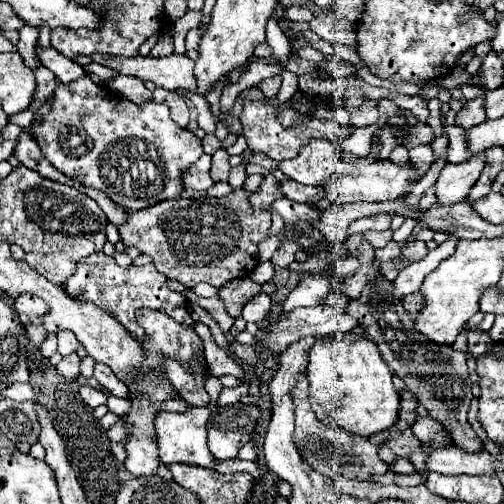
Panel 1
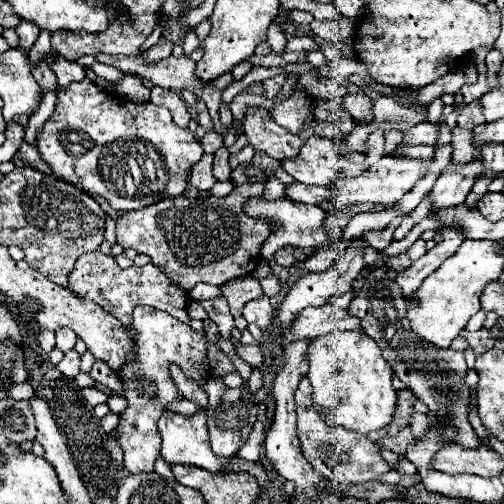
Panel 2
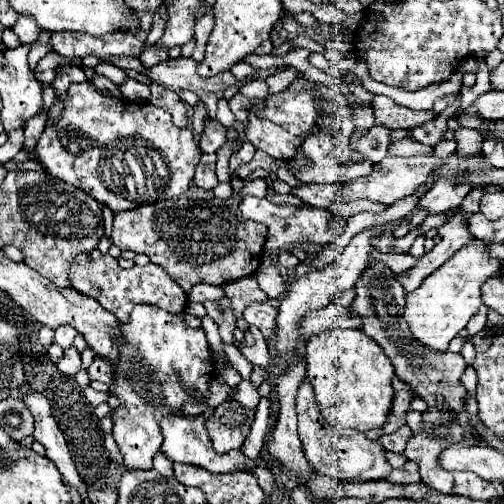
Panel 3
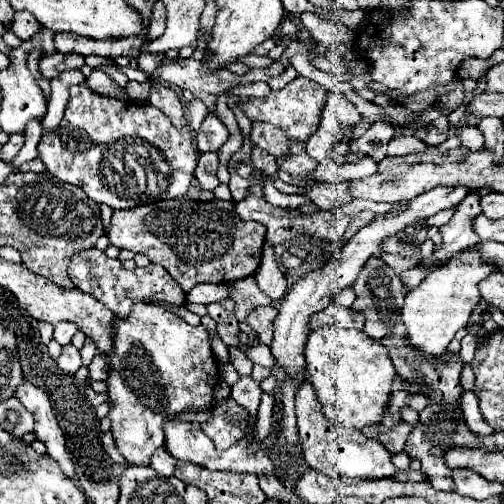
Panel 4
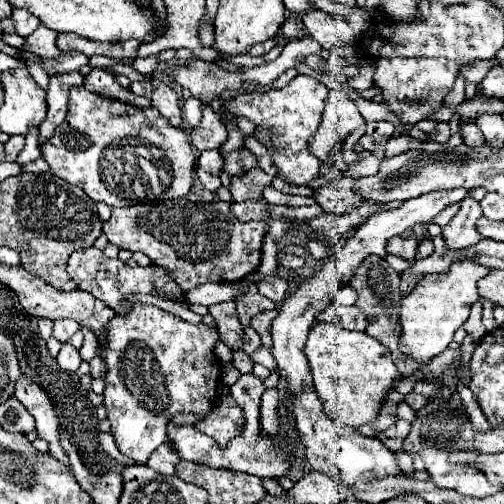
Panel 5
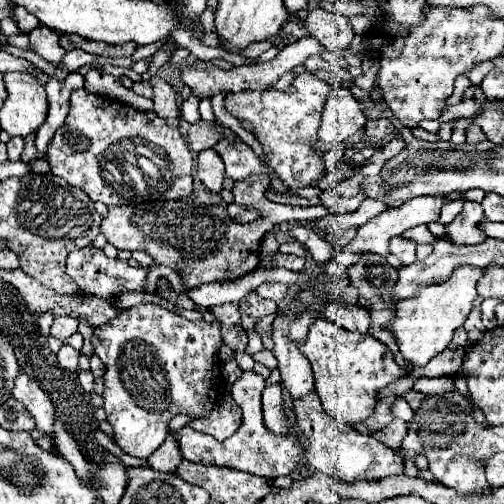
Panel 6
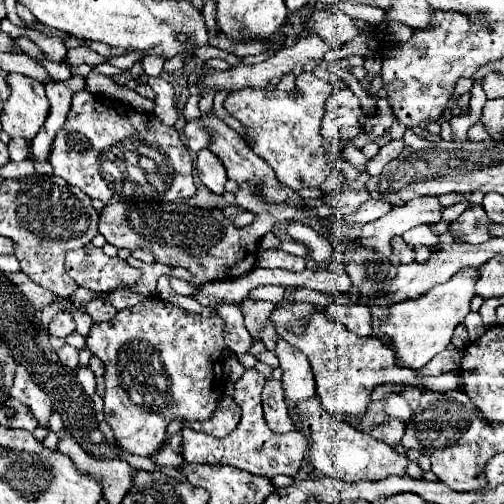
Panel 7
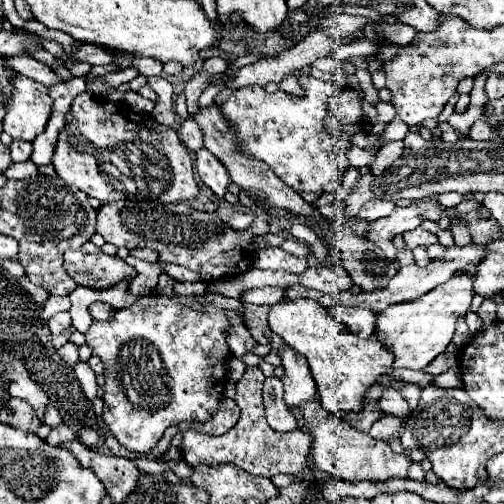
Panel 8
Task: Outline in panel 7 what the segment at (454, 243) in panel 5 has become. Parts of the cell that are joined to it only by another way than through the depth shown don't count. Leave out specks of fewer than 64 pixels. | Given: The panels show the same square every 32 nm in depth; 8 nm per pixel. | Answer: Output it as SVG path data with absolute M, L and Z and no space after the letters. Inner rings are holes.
M474 204L470 210L460 214L450 224L450 232L454 236L462 236L470 244L484 244L490 238L494 238L490 234L490 224L492 224L492 220L486 216L486 212L480 208L480 204Z

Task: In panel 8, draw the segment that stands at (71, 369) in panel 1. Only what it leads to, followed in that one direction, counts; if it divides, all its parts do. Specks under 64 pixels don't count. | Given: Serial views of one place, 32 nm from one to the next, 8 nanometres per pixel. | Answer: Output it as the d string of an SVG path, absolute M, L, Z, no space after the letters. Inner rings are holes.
M66 342L62 348L58 348L58 354L68 366L74 366L78 362L78 346L72 342Z

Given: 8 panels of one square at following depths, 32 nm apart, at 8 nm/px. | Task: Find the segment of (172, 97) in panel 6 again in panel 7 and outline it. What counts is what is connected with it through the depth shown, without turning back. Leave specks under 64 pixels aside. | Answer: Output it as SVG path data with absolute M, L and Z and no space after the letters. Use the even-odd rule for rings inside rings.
M158 76L158 78L150 80L150 86L156 92L156 100L154 100L156 106L154 106L152 114L156 114L156 118L162 120L164 124L174 126L176 118L178 118L178 112L174 108L174 90L172 90L172 84Z

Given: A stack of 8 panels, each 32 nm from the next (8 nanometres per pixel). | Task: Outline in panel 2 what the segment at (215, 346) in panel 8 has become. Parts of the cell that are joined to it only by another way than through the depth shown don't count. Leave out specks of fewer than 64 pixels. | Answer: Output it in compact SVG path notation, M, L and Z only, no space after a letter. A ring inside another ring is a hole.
M136 306L132 314L132 324L126 326L132 336L132 348L136 352L136 360L126 362L120 372L120 384L124 390L124 398L128 400L126 410L118 414L118 444L124 450L124 466L128 472L152 472L154 460L160 452L160 432L158 420L164 412L168 412L168 402L184 400L182 392L176 388L176 382L170 376L170 366L176 364L186 374L186 378L196 380L202 388L212 378L212 368L206 356L206 338L192 330L188 324L176 320L170 314L164 314L152 306Z

